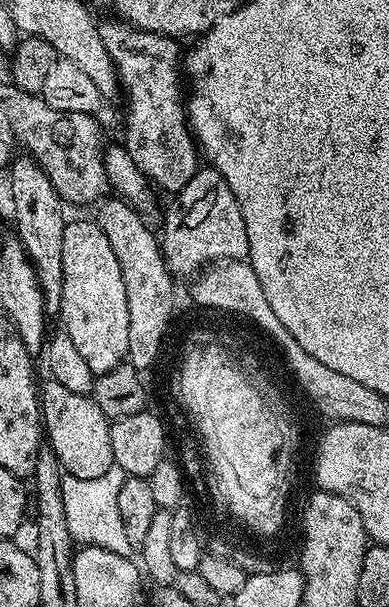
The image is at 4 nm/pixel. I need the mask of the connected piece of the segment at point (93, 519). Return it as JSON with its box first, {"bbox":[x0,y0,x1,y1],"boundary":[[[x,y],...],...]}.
{"bbox":[62,465,134,556],"boundary":[[[113,465],[102,477],[74,479],[65,477],[62,481],[62,505],[66,509],[66,525],[77,544],[110,549],[110,553],[131,556],[134,545],[122,529],[122,516],[118,514],[118,492],[126,476],[121,467]]]}

